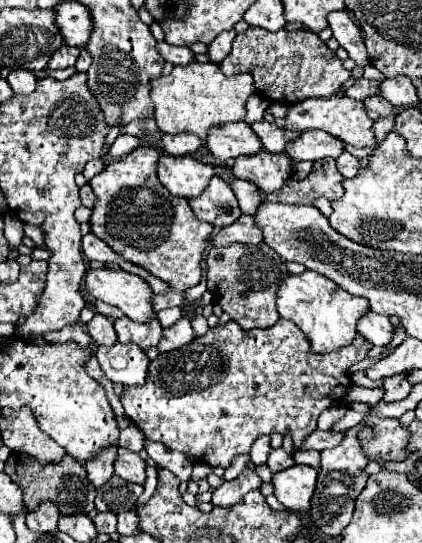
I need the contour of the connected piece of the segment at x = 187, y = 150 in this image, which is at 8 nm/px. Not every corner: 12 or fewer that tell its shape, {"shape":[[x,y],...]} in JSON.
{"shape":[[192,133],[162,135],[168,155],[190,155],[200,147]]}

